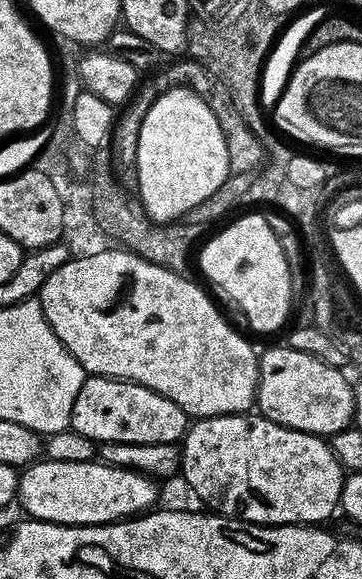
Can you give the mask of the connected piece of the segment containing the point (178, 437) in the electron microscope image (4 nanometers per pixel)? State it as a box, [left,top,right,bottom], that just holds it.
[71,375,189,443]

